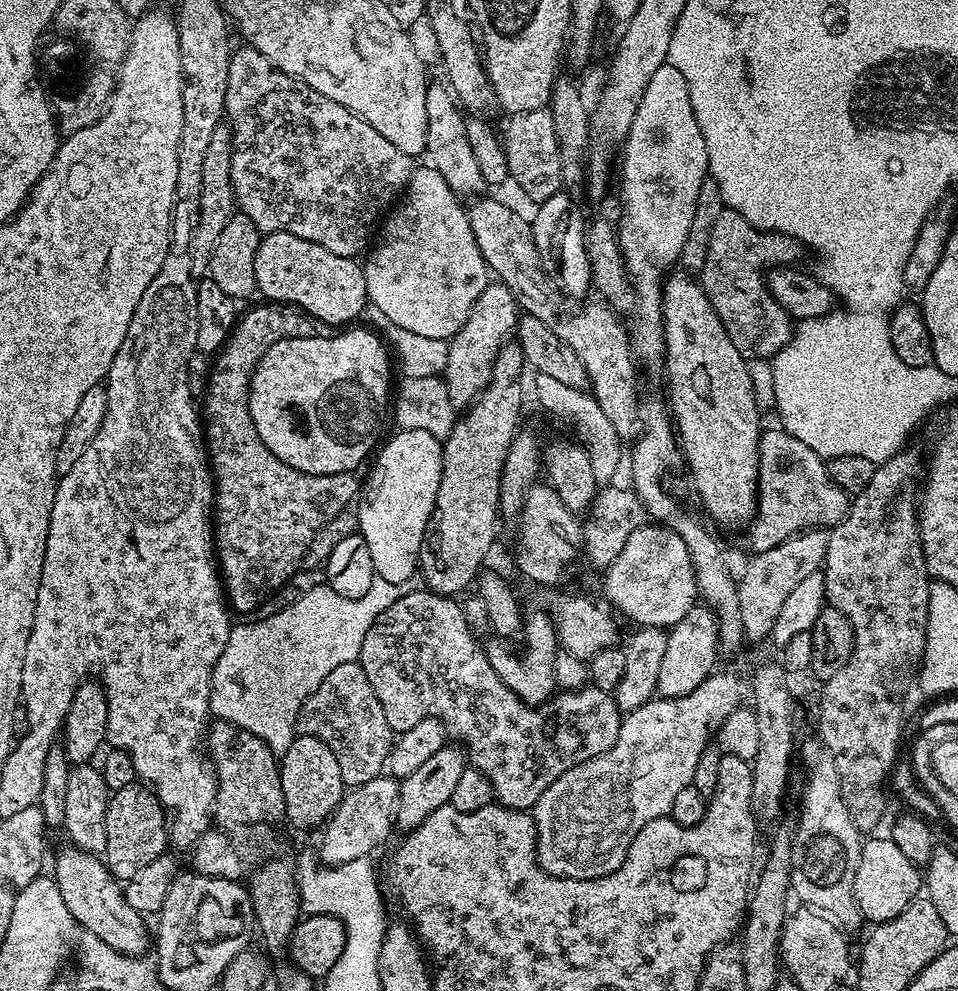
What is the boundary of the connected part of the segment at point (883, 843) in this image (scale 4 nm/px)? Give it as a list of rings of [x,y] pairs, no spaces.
[[[890,838],[868,839],[861,843],[858,866],[854,870],[854,898],[861,917],[875,926],[890,918],[898,918],[898,914],[921,895],[922,872],[917,864],[906,858],[906,854],[902,854],[902,850],[898,850],[898,846],[894,846]]]

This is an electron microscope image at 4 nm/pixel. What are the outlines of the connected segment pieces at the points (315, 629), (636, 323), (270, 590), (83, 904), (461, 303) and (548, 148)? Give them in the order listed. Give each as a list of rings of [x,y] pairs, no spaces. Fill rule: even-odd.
[[[423,575],[411,576],[400,585],[394,582],[386,582],[379,578],[373,580],[370,590],[362,594],[362,598],[342,598],[330,587],[327,582],[315,586],[314,590],[307,591],[302,598],[279,610],[270,618],[262,618],[257,624],[241,622],[228,633],[226,648],[218,658],[218,662],[212,671],[212,689],[210,690],[210,712],[217,720],[225,720],[258,738],[262,738],[270,746],[274,753],[281,754],[287,750],[291,742],[298,735],[296,719],[300,708],[306,702],[314,690],[334,670],[334,666],[354,664],[360,659],[362,641],[366,638],[366,630],[374,626],[374,622],[398,598],[402,593],[414,592],[425,587]]]
[[[670,63],[658,66],[658,71],[646,85],[646,94],[642,94],[642,103],[638,105],[638,114],[634,114],[634,126],[624,139],[624,166],[620,172],[620,192],[624,195],[624,213],[618,220],[618,239],[624,255],[624,265],[632,280],[632,289],[636,291],[636,307],[630,323],[630,339],[633,353],[641,361],[659,361],[664,354],[664,281],[669,275],[671,264],[675,265],[686,243],[686,234],[690,234],[690,225],[694,223],[694,206],[698,206],[698,190],[708,176],[708,155],[706,142],[702,139],[702,130],[694,118],[694,106],[690,106],[690,90],[686,78],[674,70]]]
[[[260,302],[257,308],[250,309],[245,316],[243,313],[228,335],[228,341],[211,361],[207,391],[202,396],[202,431],[214,477],[214,556],[218,561],[222,588],[233,613],[247,614],[274,595],[303,565],[310,542],[322,530],[322,526],[345,511],[352,499],[357,499],[356,491],[359,488],[361,491],[366,480],[365,473],[363,476],[360,470],[329,476],[315,476],[294,470],[294,466],[286,466],[276,459],[258,438],[258,430],[254,430],[254,422],[248,413],[247,399],[242,398],[242,394],[247,393],[252,371],[266,350],[282,339],[282,334],[311,336],[311,319],[299,308],[279,302]]]
[[[65,846],[56,856],[54,879],[66,902],[66,910],[76,919],[83,931],[94,934],[114,950],[127,956],[143,956],[150,948],[150,928],[144,925],[145,917],[135,912],[126,902],[121,881],[112,876],[99,855]]]
[[[430,166],[413,167],[402,199],[383,221],[384,241],[367,253],[368,261],[362,264],[371,307],[382,310],[390,322],[425,338],[451,340],[458,330],[462,330],[466,318],[470,318],[478,294],[482,294],[490,283],[490,269],[478,250],[478,242],[474,242],[474,230],[470,230],[468,213],[460,200],[458,193],[446,186],[446,178],[442,178],[438,170]]]
[[[551,107],[514,112],[507,119],[504,128],[502,127],[502,139],[511,183],[513,185],[516,183],[533,202],[555,196],[561,191],[564,179],[562,178],[562,158],[558,150],[558,138],[554,135]]]

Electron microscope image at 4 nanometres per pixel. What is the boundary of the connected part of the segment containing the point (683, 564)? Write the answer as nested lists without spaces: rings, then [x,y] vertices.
[[[645,526],[634,530],[634,534],[630,534],[630,539],[626,541],[626,546],[622,546],[618,558],[614,558],[603,576],[604,592],[608,595],[609,602],[617,608],[615,611],[621,617],[624,615],[626,619],[633,620],[633,625],[636,626],[667,630],[682,622],[682,618],[686,618],[686,614],[690,614],[690,610],[698,604],[696,575],[694,562],[690,562],[690,550],[686,550],[686,542],[682,542],[682,538],[678,538],[678,534],[674,534],[670,528]]]

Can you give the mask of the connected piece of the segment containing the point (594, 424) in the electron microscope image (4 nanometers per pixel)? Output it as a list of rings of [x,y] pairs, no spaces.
[[[539,374],[536,379],[536,400],[548,412],[553,412],[556,416],[561,416],[564,420],[569,420],[572,424],[580,427],[580,432],[584,435],[582,439],[583,447],[588,449],[588,457],[592,459],[594,466],[594,478],[597,485],[608,486],[613,483],[616,471],[620,468],[620,444],[622,437],[616,433],[614,426],[610,423],[610,418],[602,411],[602,406],[598,406],[595,396],[591,391],[566,386],[555,378],[549,378],[546,374]]]

